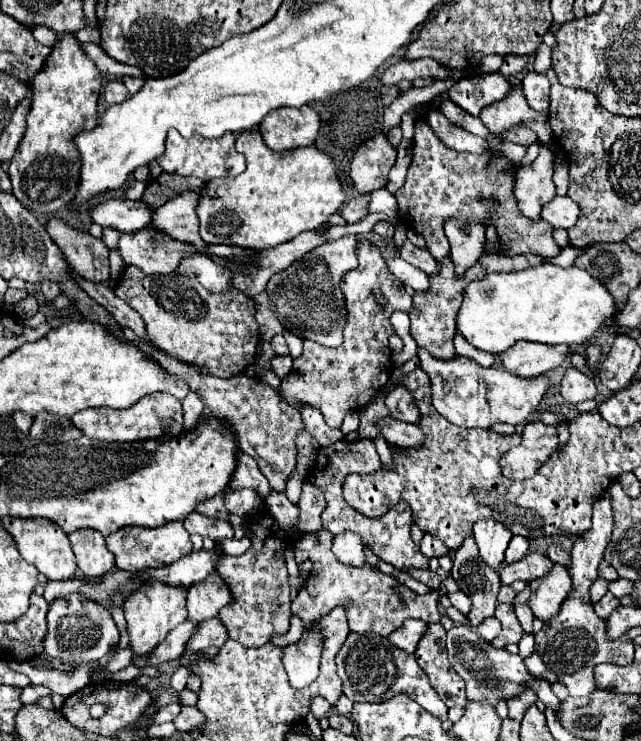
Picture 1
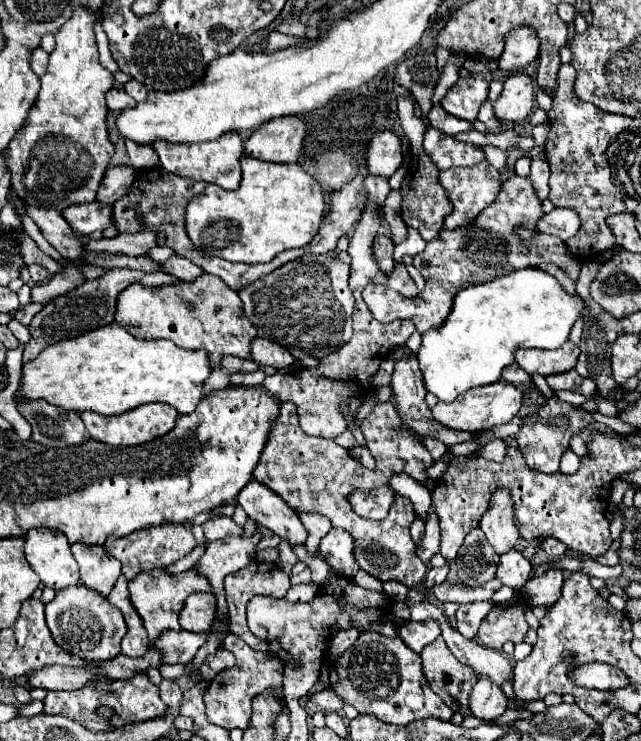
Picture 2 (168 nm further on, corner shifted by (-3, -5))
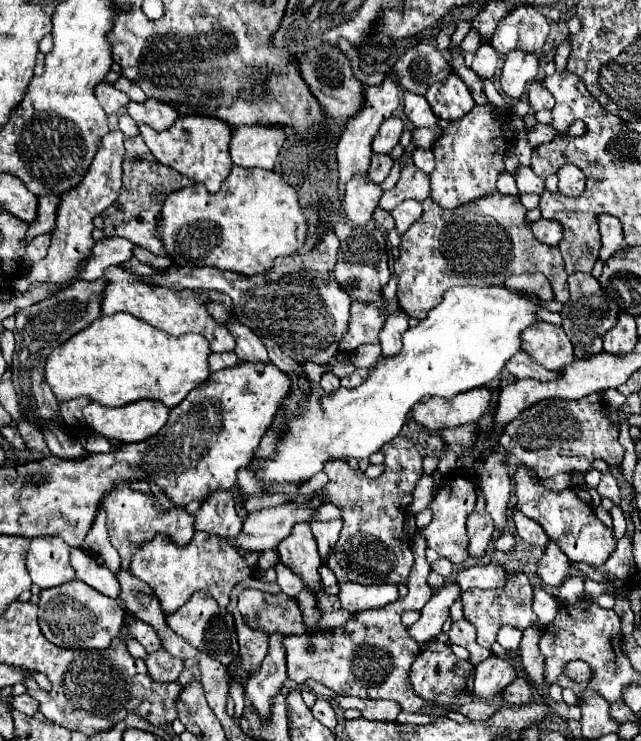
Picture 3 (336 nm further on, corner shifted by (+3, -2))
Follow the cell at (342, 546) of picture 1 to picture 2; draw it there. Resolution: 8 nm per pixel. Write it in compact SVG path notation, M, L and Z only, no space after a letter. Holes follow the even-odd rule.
M332 527L328 531L328 535L320 541L318 551L324 555L326 563L338 575L354 577L358 573L358 565L354 563L354 555L352 555L352 551L354 551L354 539L344 529Z

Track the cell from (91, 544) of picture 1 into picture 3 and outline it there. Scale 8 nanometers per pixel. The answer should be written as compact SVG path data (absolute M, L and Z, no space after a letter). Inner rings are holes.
M72 548L70 558L72 558L72 568L76 570L78 580L96 588L98 592L102 592L108 598L118 598L120 584L118 584L116 576L108 570L108 566L98 556L92 556L84 548Z

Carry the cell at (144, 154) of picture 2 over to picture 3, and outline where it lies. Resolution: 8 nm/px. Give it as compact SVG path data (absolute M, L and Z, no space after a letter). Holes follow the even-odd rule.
M122 114L122 116L120 116L120 132L124 132L126 138L134 138L134 136L140 134L136 122L134 122L128 114Z

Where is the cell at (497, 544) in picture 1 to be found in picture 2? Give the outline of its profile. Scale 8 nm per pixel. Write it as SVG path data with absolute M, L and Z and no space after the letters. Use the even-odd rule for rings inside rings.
M498 487L492 493L490 507L482 515L480 527L486 539L490 541L490 545L494 547L494 551L498 551L500 555L510 551L520 539L516 519L514 519L514 503L506 487Z

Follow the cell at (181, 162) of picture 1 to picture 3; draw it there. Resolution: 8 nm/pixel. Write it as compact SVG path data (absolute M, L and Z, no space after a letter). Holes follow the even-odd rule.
M202 114L184 116L166 132L154 132L146 124L140 124L140 134L160 164L174 168L176 172L180 172L186 178L206 184L208 192L212 192L212 194L220 190L220 184L226 180L226 176L232 170L232 158L228 156L232 128L218 118L202 116Z

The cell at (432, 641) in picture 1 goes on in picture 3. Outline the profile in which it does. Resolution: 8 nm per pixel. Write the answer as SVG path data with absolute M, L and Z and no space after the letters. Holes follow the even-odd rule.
M434 640L432 644L424 646L422 652L416 656L410 668L410 682L418 696L432 700L436 704L468 704L472 702L472 672L474 666L468 660L460 660L454 656L450 646Z

